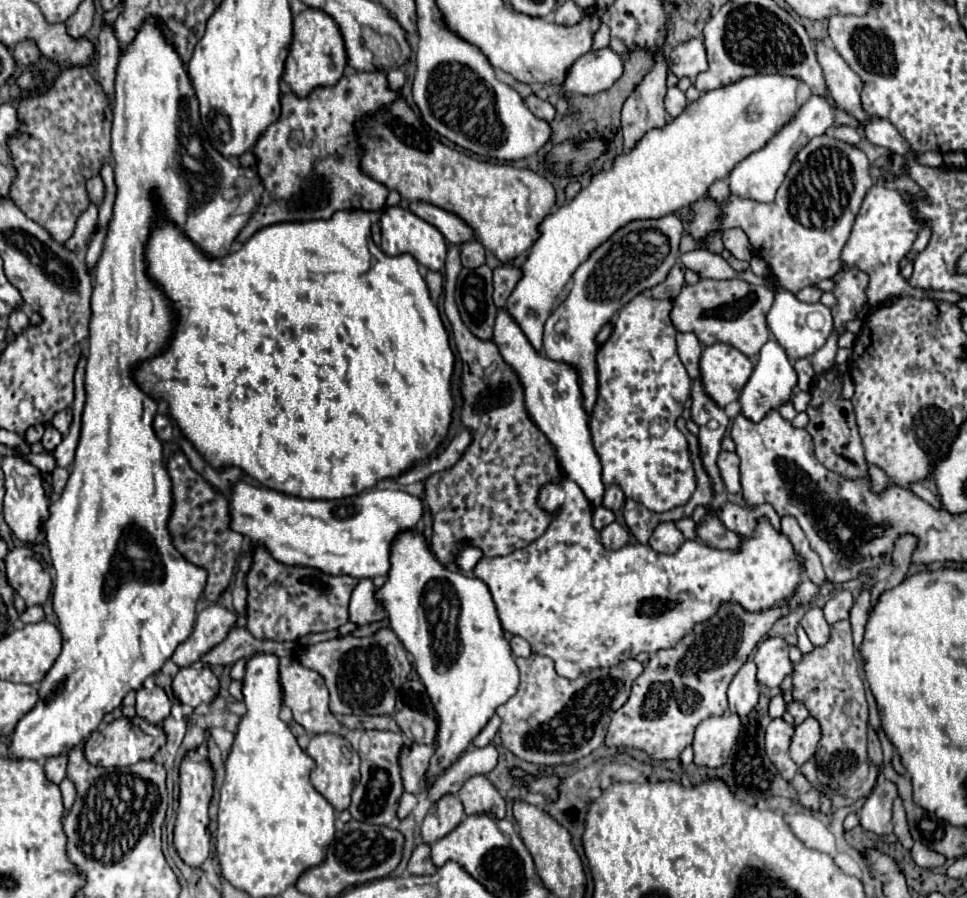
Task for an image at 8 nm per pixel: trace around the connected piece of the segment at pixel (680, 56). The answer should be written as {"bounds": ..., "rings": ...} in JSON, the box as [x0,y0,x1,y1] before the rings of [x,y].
{"bounds":[669,40,707,82],"rings":[[[689,40],[685,44],[679,44],[673,52],[671,52],[671,60],[669,60],[669,70],[677,76],[683,78],[687,76],[691,82],[707,70],[707,56],[705,56],[705,46],[703,40]]]}

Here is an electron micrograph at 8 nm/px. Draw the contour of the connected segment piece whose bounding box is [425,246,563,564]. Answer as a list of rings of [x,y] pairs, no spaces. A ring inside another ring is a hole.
[[[453,246],[447,254],[447,264],[445,264],[445,280],[447,280],[447,284],[445,284],[445,314],[451,320],[455,346],[463,360],[461,392],[463,392],[465,402],[463,402],[463,410],[461,410],[461,422],[463,422],[463,426],[473,430],[473,442],[453,468],[449,468],[445,472],[437,472],[425,480],[427,504],[433,514],[431,550],[443,564],[453,564],[465,542],[479,546],[485,556],[505,556],[505,554],[525,548],[527,544],[537,540],[551,522],[551,514],[543,512],[537,506],[539,488],[547,482],[557,482],[563,476],[553,446],[549,444],[545,434],[531,422],[531,418],[523,406],[523,388],[521,388],[517,374],[501,358],[501,354],[493,342],[477,340],[461,322],[459,310],[455,306],[455,298],[453,298],[455,280],[457,280],[459,270],[461,270],[459,246]],[[489,428],[495,432],[495,438],[487,448],[481,448],[481,438],[487,434]]]

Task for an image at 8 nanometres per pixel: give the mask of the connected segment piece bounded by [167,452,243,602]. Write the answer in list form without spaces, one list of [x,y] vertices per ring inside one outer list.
[[[175,452],[167,460],[167,472],[173,480],[173,510],[167,524],[171,542],[187,562],[207,570],[203,596],[209,602],[219,602],[221,594],[231,586],[243,542],[243,536],[229,528],[229,500],[227,496],[221,496],[221,492],[213,492],[213,488],[205,484],[205,478],[191,468],[189,460],[181,452]]]

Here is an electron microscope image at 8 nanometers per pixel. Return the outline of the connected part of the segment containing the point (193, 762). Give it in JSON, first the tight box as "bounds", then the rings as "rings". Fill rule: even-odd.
{"bounds":[175,750,215,866],"rings":[[[191,750],[183,758],[179,774],[181,774],[181,796],[179,796],[177,822],[175,822],[175,848],[185,864],[201,866],[209,857],[209,848],[211,848],[207,824],[209,824],[209,802],[213,796],[215,772],[207,756],[199,754],[197,750]]]}

